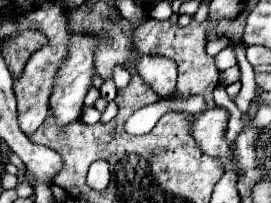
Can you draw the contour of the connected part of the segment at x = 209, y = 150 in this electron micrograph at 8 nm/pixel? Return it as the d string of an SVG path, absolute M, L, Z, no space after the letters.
M217 107L217 109L203 113L199 119L195 119L191 123L191 133L193 133L195 141L199 143L199 147L203 149L203 153L215 155L223 163L227 163L227 157L229 157L229 149L227 149L227 141L225 141L227 119L229 119L227 109Z

